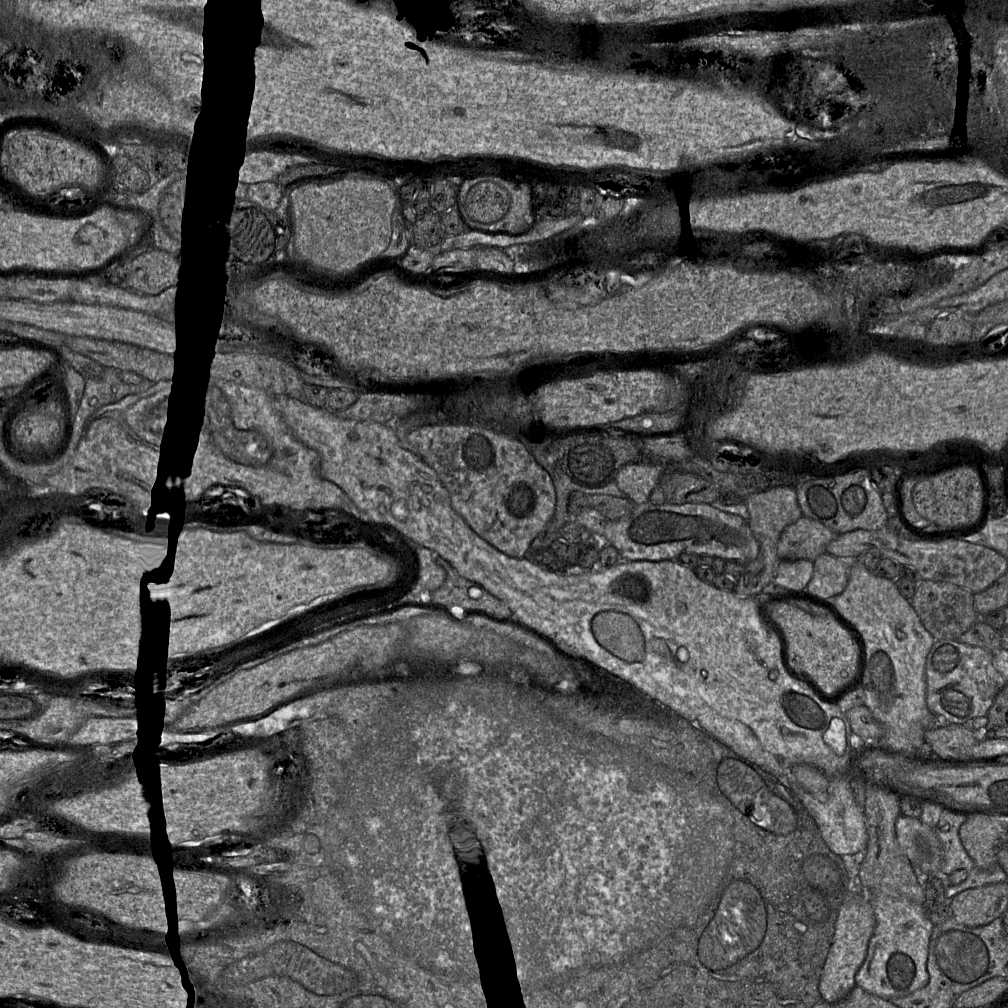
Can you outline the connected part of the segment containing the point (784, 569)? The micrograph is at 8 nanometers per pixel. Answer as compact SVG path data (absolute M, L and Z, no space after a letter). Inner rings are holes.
M781 560L773 584L785 588L786 592L804 592L813 575L813 561Z

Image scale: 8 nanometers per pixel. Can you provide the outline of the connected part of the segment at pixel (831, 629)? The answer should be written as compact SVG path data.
M802 602L776 603L769 608L771 617L782 628L788 643L788 670L814 689L816 693L832 697L842 695L849 687L860 682L864 675L862 650L849 629L827 610Z

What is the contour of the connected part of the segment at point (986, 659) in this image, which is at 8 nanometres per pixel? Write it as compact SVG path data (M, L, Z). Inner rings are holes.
M935 640L925 665L926 703L931 713L942 716L948 723L963 724L976 717L987 716L996 695L1007 685L1003 676L993 665L993 653L966 645L957 640Z

